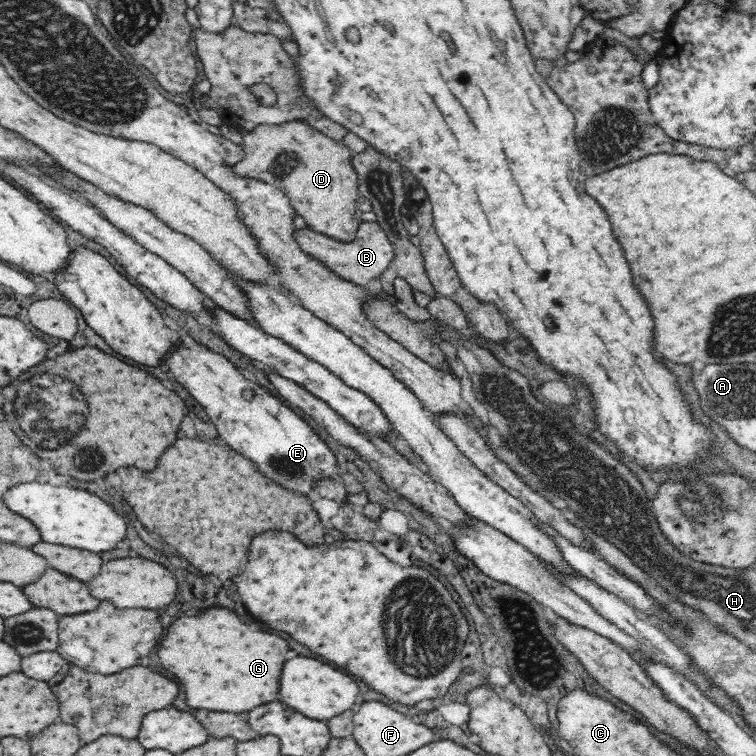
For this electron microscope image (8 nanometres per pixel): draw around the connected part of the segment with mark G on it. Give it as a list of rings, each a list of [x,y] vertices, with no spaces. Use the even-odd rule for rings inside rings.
[[[208,608],[198,616],[182,616],[174,620],[166,636],[158,646],[158,658],[166,670],[170,670],[184,686],[186,702],[192,708],[244,712],[258,704],[278,700],[280,672],[284,666],[284,654],[288,652],[286,640],[268,632],[252,632],[240,618],[228,608]]]

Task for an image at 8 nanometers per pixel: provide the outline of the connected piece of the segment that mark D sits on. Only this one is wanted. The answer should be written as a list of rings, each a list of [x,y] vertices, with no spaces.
[[[291,120],[279,125],[255,126],[243,136],[240,145],[245,155],[235,166],[236,175],[258,179],[282,189],[291,200],[291,206],[296,210],[296,214],[304,218],[308,228],[338,241],[351,241],[356,236],[359,224],[354,216],[356,216],[357,198],[360,196],[359,182],[357,172],[351,163],[353,155],[343,141],[324,135],[306,121]]]

